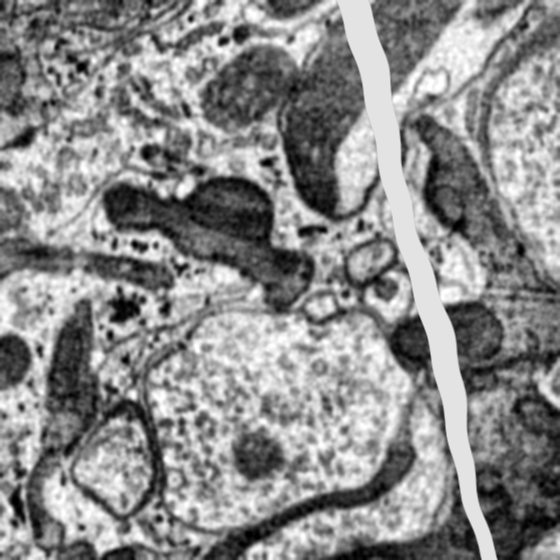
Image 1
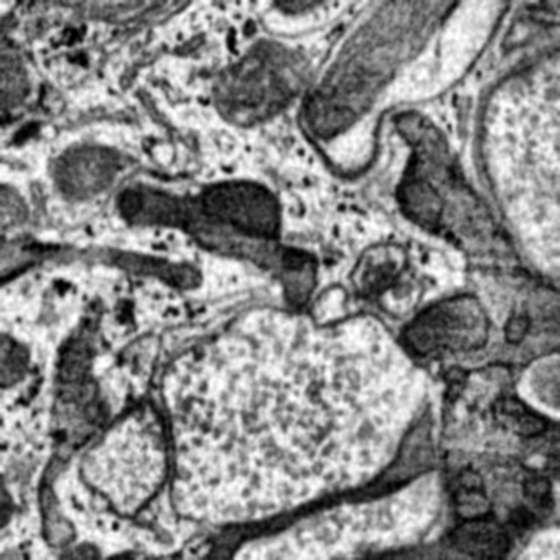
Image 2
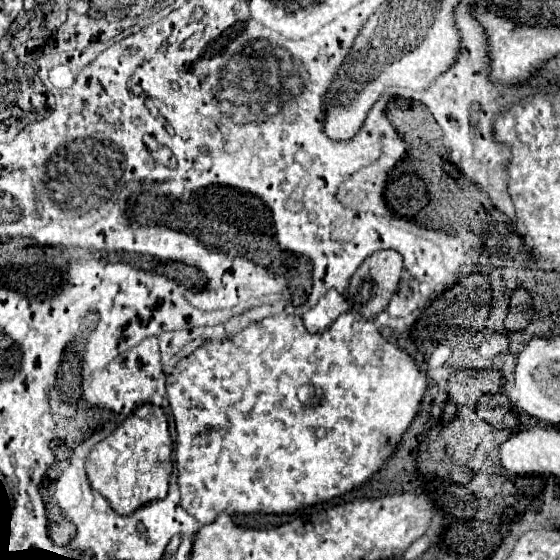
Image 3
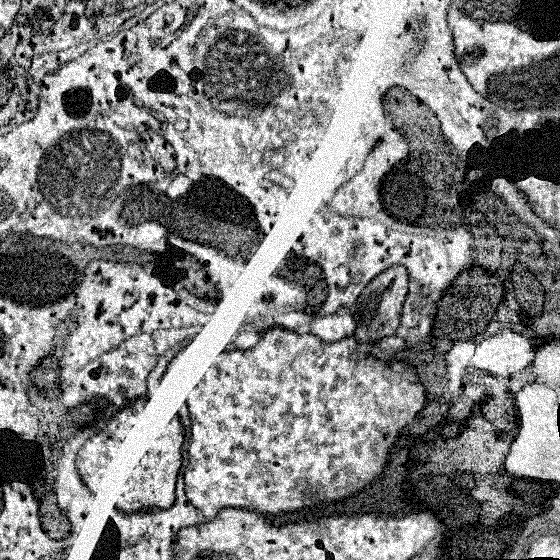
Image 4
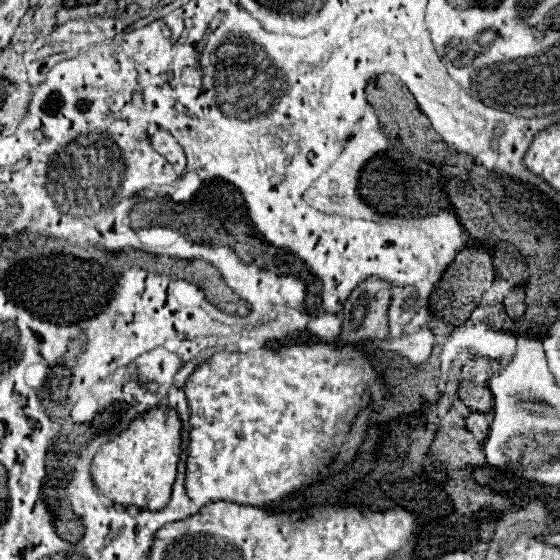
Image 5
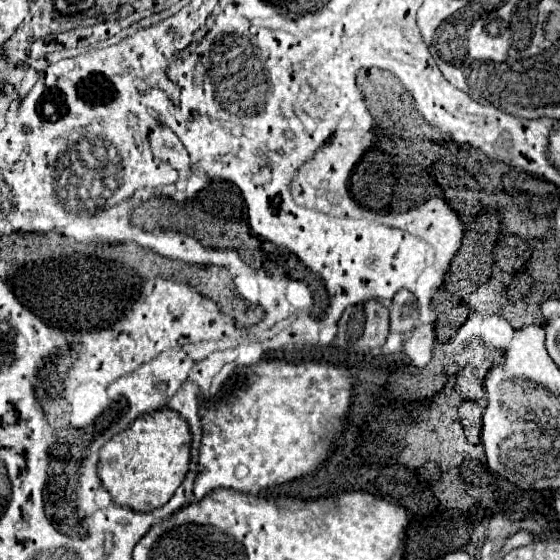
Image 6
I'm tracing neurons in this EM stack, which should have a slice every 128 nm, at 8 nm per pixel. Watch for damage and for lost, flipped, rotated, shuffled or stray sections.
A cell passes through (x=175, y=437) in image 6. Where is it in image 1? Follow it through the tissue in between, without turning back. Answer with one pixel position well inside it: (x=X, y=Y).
(x=117, y=467)

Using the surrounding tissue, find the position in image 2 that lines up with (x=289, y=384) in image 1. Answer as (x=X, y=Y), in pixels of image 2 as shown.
(x=300, y=381)

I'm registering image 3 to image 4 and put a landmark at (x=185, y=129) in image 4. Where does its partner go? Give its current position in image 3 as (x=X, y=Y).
(x=192, y=133)

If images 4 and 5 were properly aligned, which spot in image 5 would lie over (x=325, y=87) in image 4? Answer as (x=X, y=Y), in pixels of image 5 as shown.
(x=336, y=92)

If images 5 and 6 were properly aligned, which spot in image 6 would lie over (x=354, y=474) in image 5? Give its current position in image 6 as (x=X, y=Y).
(x=354, y=474)

